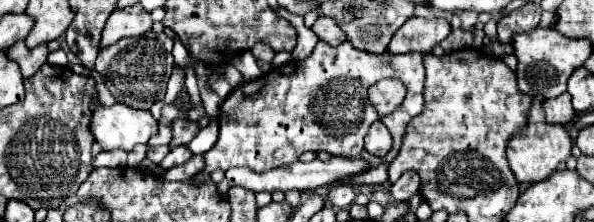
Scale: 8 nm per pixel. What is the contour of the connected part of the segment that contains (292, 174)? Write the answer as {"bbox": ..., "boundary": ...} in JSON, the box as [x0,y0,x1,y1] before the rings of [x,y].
{"bbox":[227,158,367,192],"boundary":[[[331,158],[329,162],[321,162],[321,160],[313,160],[313,162],[293,162],[285,168],[273,168],[269,172],[253,172],[249,168],[231,168],[227,170],[227,182],[229,186],[243,186],[247,190],[253,190],[253,192],[275,192],[275,190],[281,190],[281,192],[287,192],[287,190],[315,190],[319,186],[327,186],[327,184],[333,184],[337,180],[341,180],[343,176],[347,174],[357,174],[357,172],[363,172],[367,170],[365,164],[361,164],[361,160],[337,160],[337,158]]]}

